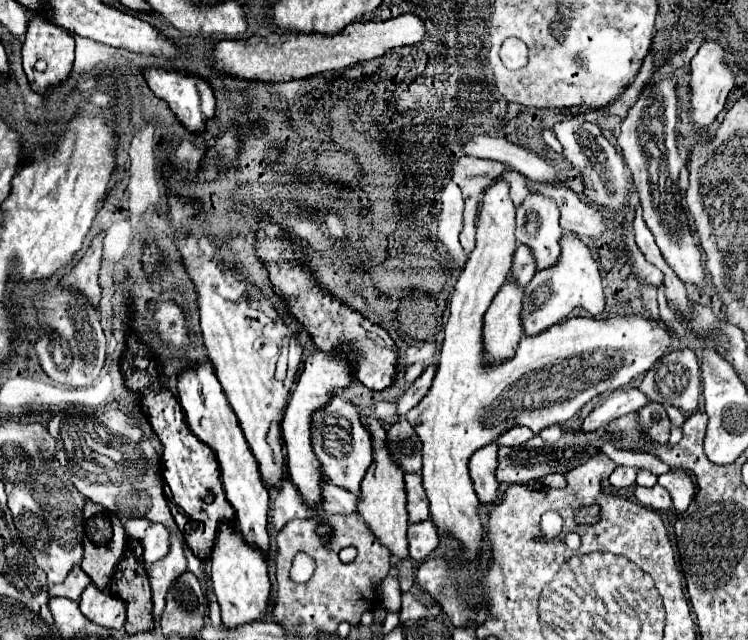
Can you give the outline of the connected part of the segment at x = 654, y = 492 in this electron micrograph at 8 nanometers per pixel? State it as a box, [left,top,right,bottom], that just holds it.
[634,484,672,510]

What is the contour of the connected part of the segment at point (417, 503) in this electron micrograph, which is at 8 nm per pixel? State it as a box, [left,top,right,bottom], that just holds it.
[406,474,430,524]

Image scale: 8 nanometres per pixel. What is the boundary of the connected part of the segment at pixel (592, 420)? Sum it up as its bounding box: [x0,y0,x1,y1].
[582,388,648,432]

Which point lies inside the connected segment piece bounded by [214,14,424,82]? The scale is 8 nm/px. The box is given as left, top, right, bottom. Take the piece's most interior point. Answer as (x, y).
(277, 57)

